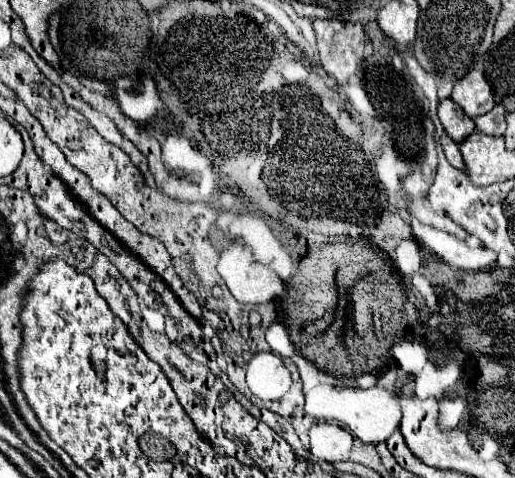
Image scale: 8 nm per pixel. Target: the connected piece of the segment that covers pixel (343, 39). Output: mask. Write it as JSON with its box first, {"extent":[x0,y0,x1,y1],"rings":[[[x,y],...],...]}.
{"extent":[313,19,367,83],"rings":[[[315,19],[313,27],[317,33],[323,69],[329,77],[335,77],[339,83],[349,83],[349,79],[357,73],[359,61],[365,53],[367,37],[363,25],[359,21],[341,23]]]}

